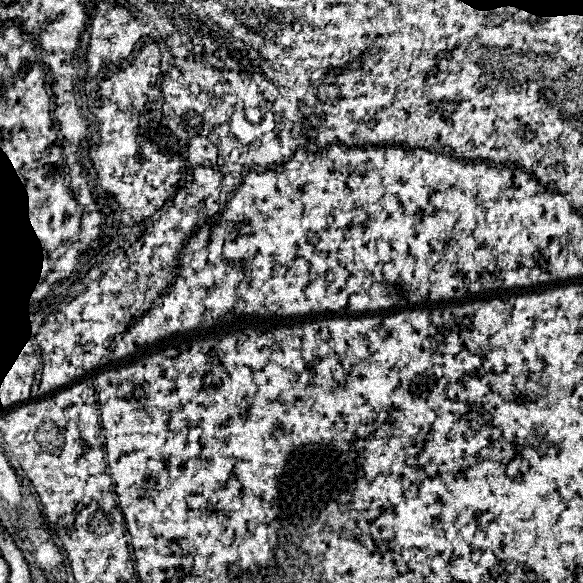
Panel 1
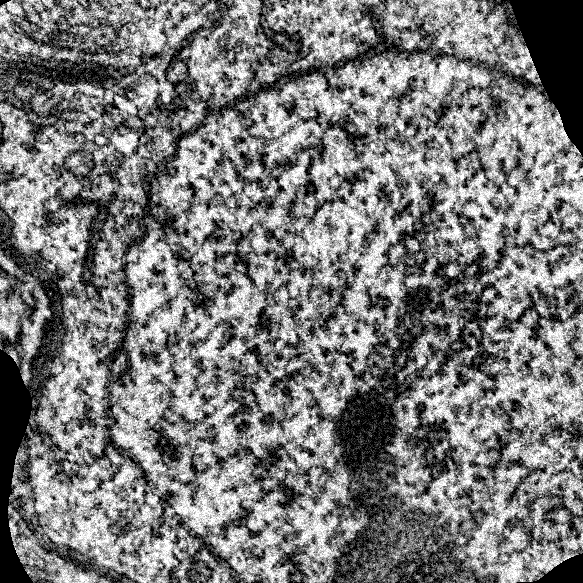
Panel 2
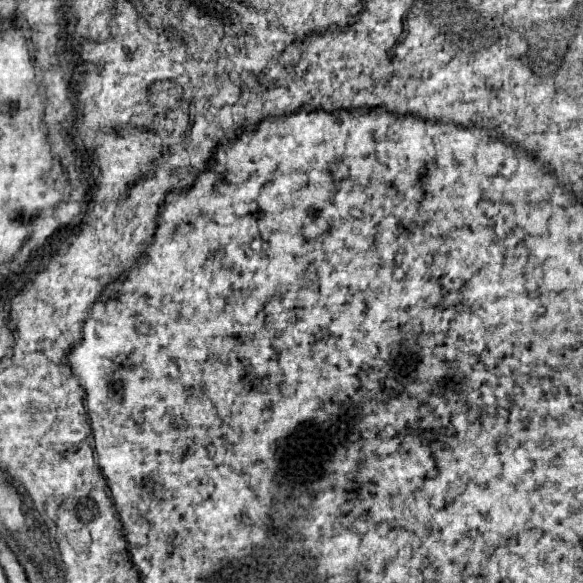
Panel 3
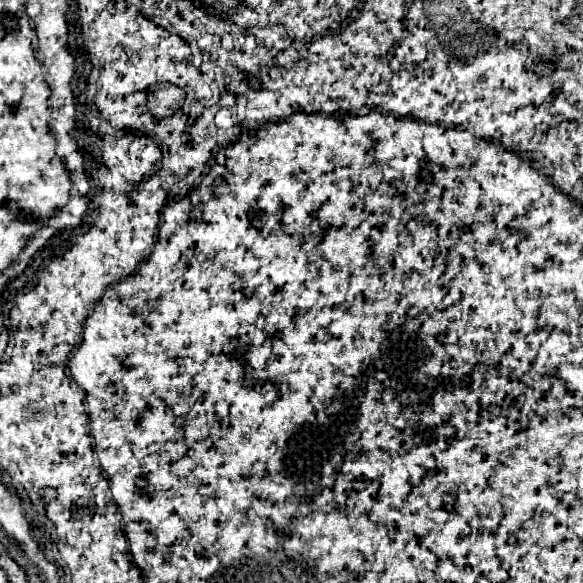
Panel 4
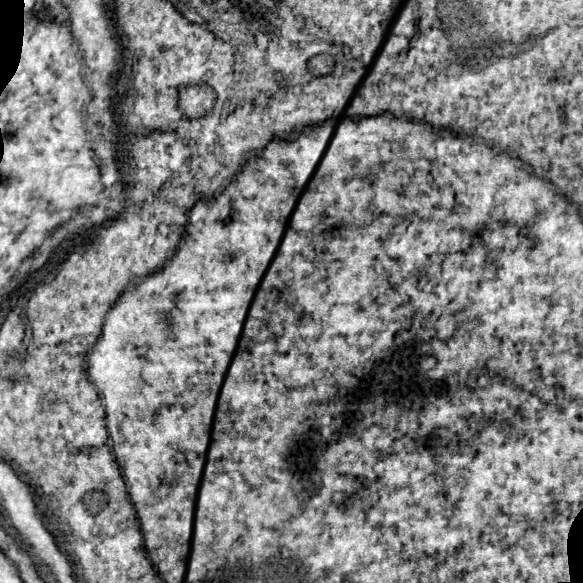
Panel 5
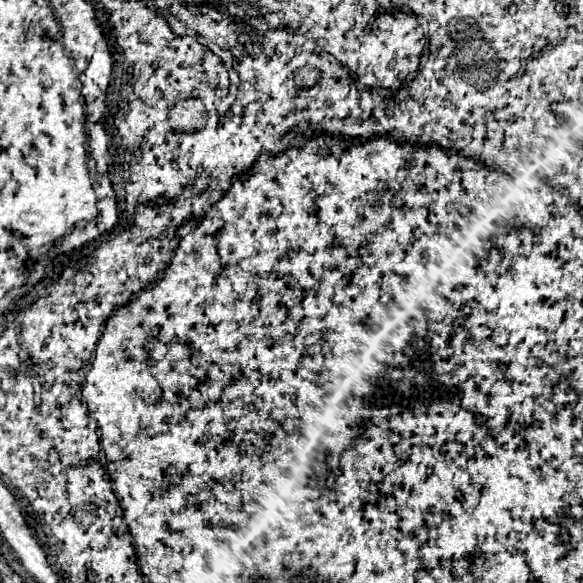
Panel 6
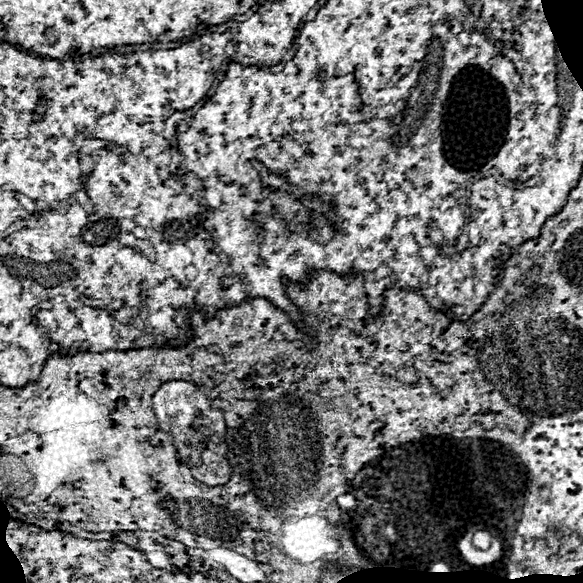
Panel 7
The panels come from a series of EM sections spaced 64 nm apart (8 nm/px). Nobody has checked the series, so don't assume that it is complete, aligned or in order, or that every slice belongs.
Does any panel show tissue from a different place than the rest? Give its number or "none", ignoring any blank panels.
7

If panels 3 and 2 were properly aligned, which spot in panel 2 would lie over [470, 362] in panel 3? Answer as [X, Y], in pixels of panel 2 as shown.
[473, 269]

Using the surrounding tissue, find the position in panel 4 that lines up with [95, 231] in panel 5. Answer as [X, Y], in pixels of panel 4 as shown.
[72, 239]

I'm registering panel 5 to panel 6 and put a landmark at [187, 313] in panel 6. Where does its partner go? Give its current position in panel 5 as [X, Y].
[195, 301]

